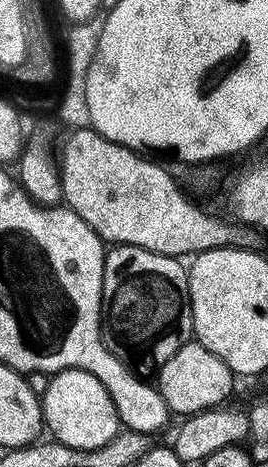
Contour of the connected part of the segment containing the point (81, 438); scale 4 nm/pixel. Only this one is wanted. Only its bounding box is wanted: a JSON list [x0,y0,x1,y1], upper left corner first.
[41,369,121,450]

